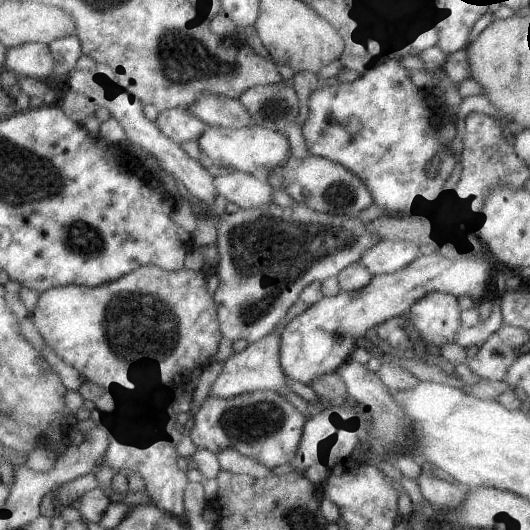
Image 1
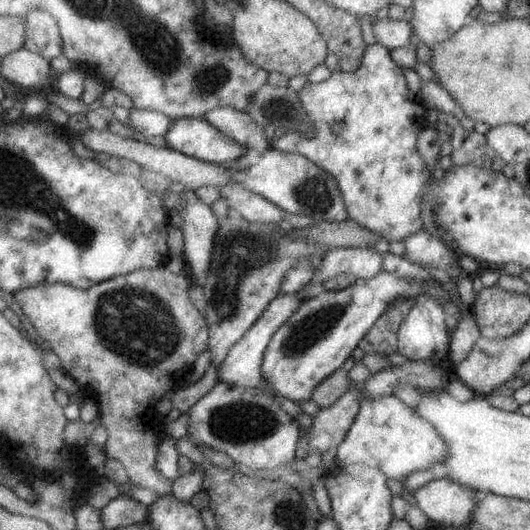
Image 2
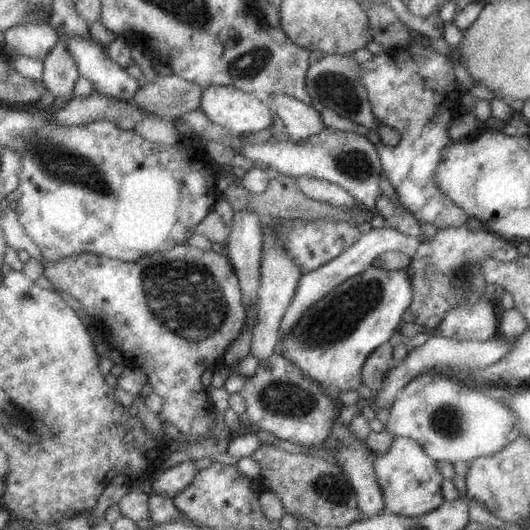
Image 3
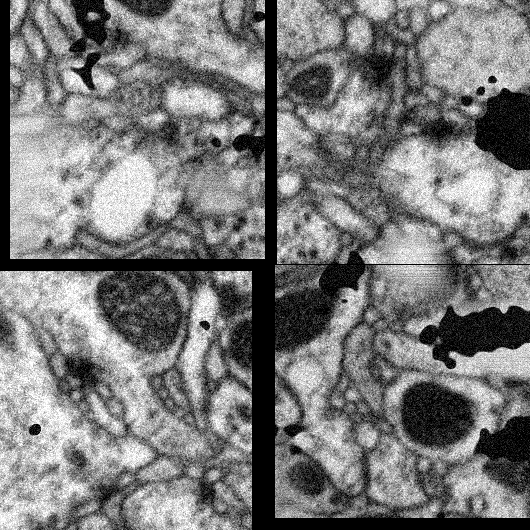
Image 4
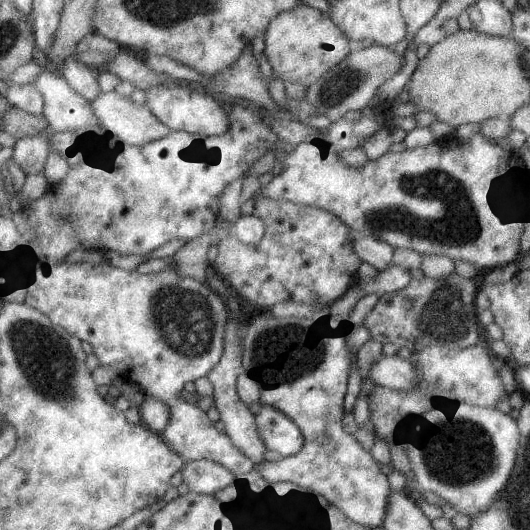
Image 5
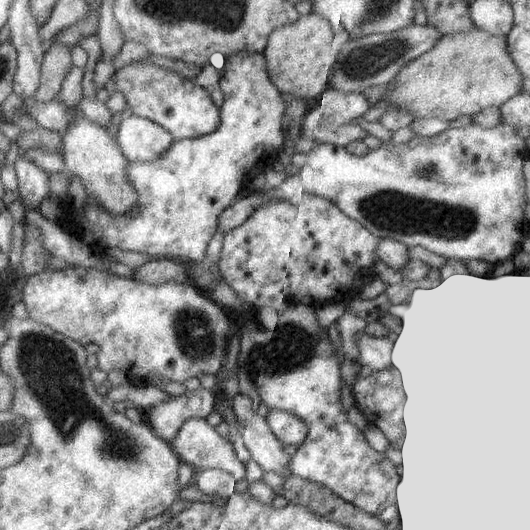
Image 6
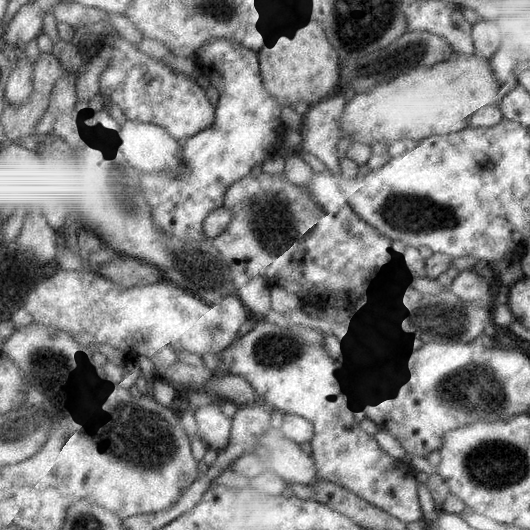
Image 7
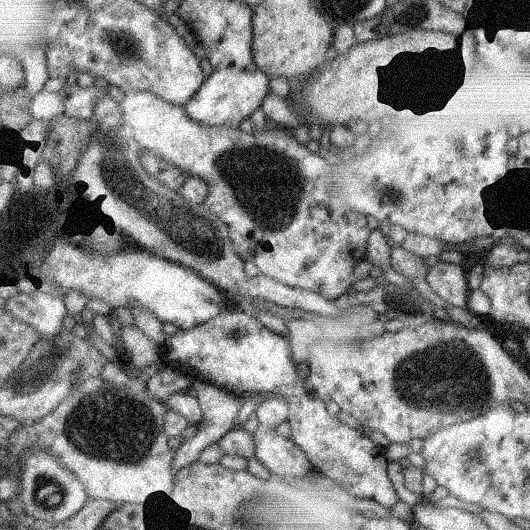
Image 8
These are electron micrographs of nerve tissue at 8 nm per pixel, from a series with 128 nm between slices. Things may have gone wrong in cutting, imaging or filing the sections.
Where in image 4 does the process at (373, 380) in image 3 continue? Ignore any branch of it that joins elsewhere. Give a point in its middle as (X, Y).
(359, 353)

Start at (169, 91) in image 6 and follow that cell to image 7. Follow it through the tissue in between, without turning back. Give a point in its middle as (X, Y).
(147, 90)

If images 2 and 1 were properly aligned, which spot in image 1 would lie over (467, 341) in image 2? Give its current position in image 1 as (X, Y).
(485, 340)

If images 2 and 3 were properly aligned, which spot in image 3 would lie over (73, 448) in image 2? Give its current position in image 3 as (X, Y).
(111, 422)

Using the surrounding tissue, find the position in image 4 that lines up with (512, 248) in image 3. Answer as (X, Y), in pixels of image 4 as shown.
(484, 249)

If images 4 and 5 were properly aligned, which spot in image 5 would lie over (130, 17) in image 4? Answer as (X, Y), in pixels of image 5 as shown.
(141, 40)

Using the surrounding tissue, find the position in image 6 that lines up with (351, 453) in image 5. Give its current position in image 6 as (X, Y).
(353, 445)

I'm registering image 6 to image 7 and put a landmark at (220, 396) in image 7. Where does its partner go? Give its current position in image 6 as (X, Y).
(209, 412)

